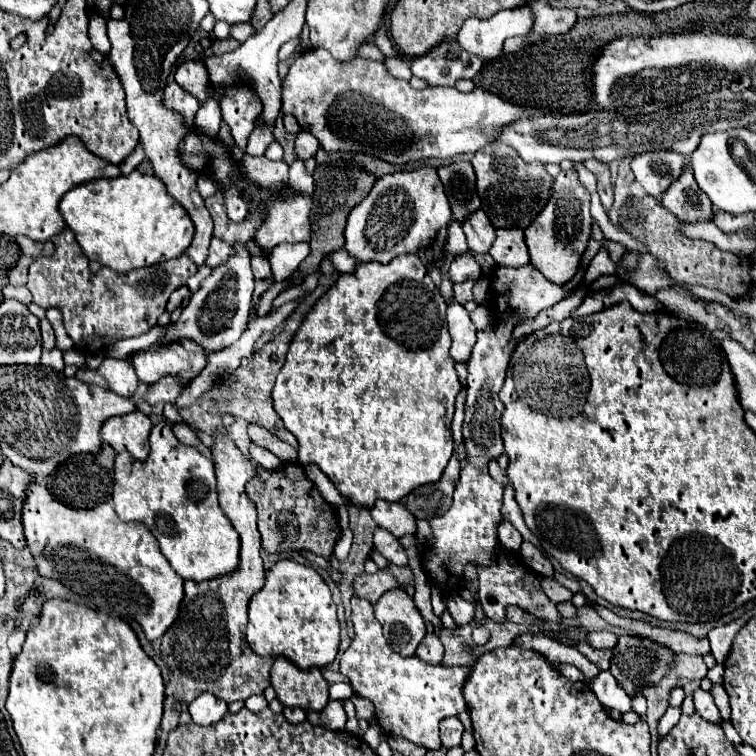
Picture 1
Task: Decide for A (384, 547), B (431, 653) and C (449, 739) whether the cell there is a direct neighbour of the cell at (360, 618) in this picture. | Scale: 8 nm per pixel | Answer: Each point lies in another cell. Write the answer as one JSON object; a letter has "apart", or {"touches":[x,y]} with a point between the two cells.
{"A":"apart","B":{"touches":[426,662]},"C":{"touches":[438,728]}}

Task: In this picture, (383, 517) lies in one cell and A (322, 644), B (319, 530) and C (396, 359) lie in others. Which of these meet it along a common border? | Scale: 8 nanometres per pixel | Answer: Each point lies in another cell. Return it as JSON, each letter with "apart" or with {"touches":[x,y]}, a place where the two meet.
{"A":"apart","B":"apart","C":{"touches":[386,500]}}

